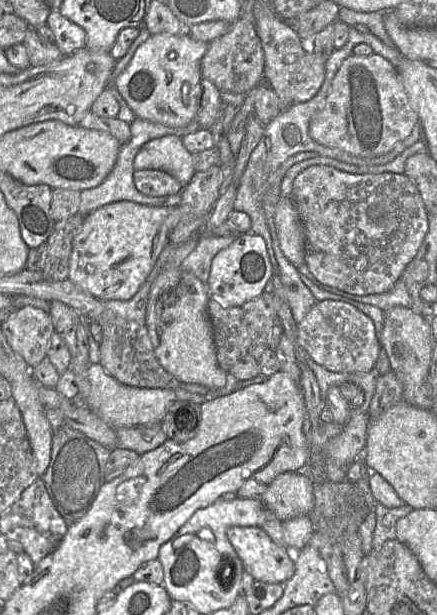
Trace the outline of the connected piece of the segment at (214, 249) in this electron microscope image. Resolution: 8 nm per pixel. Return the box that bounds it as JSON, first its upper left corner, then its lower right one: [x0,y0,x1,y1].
[180,235,236,283]

